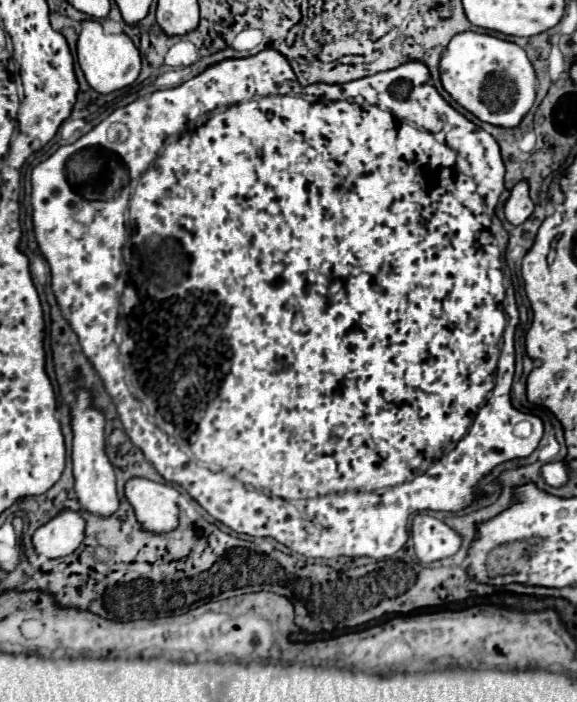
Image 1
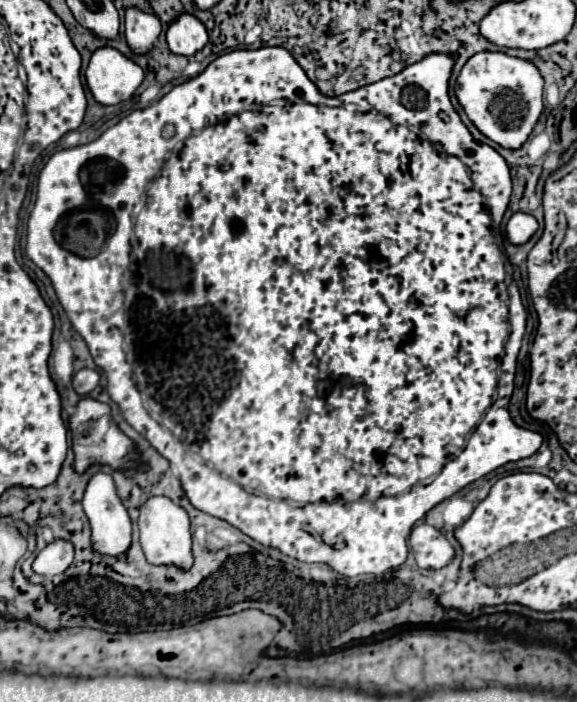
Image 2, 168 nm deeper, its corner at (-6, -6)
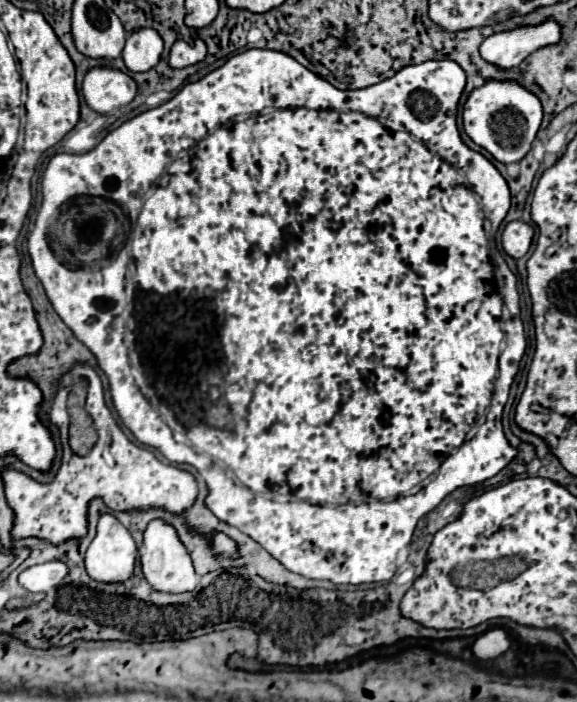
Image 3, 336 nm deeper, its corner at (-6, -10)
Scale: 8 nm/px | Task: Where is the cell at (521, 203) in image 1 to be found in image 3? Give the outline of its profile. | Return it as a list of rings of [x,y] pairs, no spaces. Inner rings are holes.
[[[522,220],[508,222],[502,232],[502,246],[508,256],[518,260],[530,250],[532,238],[534,238],[534,228],[530,224],[526,224]]]

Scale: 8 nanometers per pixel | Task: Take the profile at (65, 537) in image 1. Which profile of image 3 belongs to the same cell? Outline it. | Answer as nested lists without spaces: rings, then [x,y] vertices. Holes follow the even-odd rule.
[[[52,560],[52,562],[36,564],[28,570],[24,570],[18,576],[18,580],[30,592],[46,592],[46,590],[58,586],[66,574],[68,574],[68,566],[62,560]]]

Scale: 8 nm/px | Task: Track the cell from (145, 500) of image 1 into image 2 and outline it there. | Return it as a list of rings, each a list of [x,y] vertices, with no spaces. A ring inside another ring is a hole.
[[[154,496],[140,508],[138,518],[140,528],[140,546],[144,556],[154,566],[176,566],[180,570],[190,570],[192,558],[192,538],[190,538],[190,520],[184,508],[176,506],[170,498]]]

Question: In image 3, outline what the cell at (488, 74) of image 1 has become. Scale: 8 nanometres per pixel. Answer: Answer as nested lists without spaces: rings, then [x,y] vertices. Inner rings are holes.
[[[486,80],[474,88],[462,110],[466,134],[484,150],[488,150],[498,162],[520,162],[530,150],[536,132],[542,124],[542,104],[536,94],[526,90],[516,80]]]

